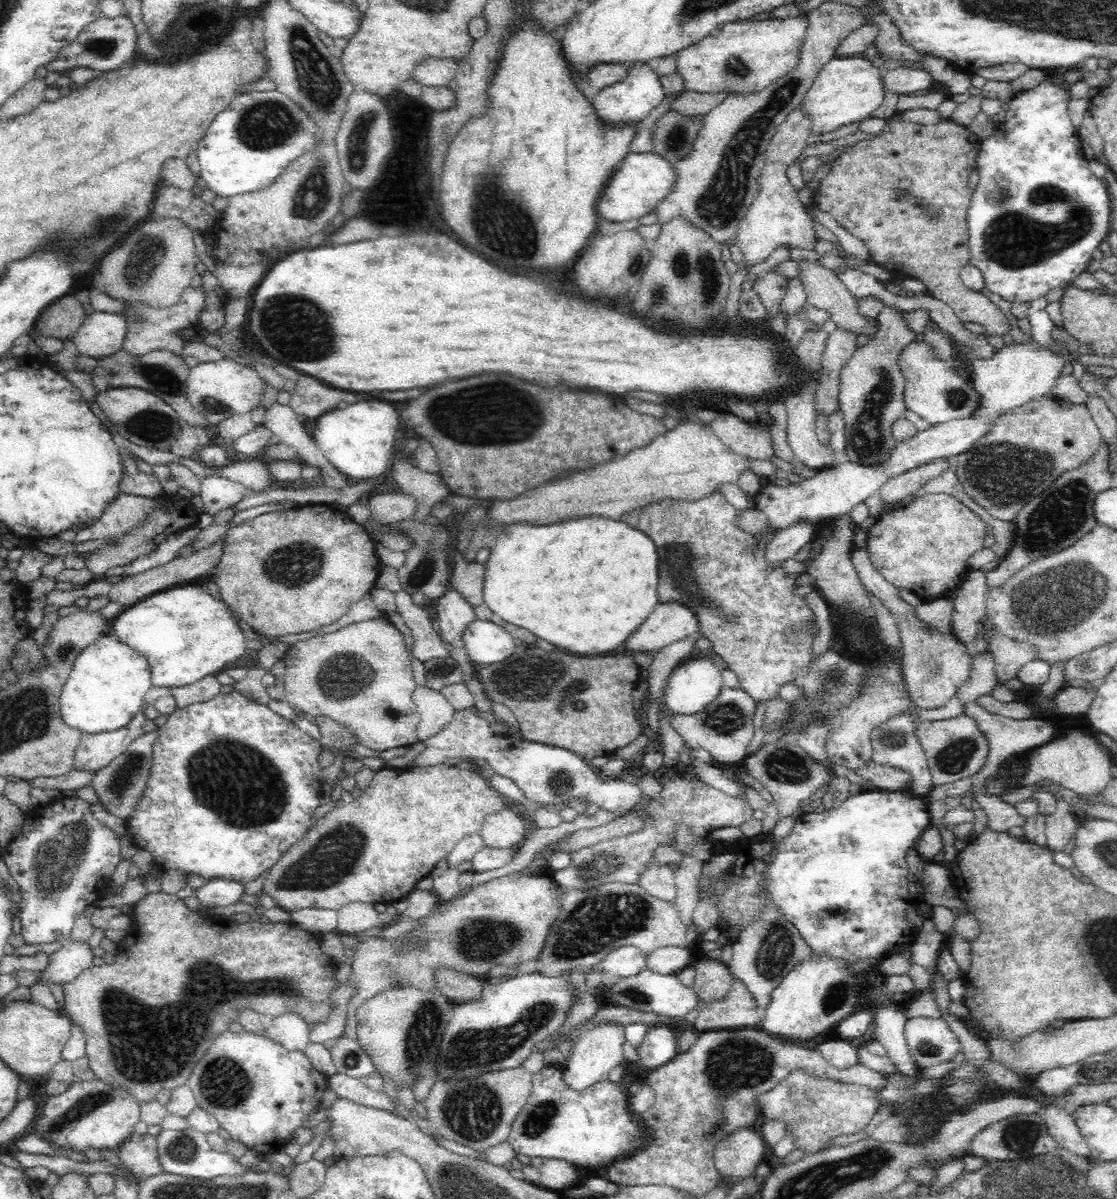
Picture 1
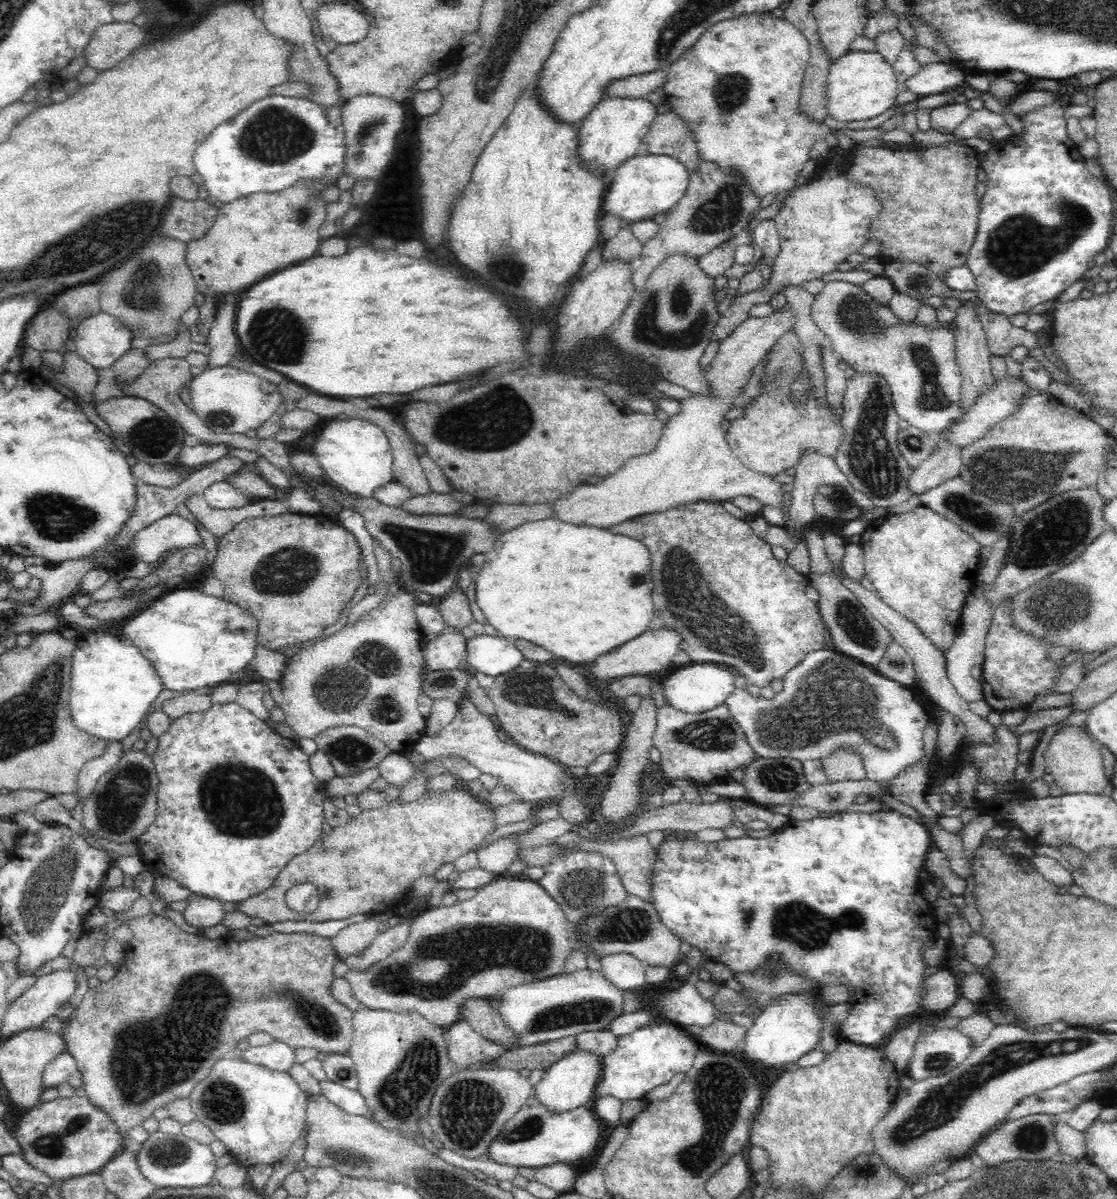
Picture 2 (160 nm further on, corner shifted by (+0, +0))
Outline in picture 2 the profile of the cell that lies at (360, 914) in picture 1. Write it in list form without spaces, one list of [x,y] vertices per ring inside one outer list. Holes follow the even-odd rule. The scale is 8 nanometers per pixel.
[[[372,917],[356,924],[348,924],[330,937],[334,952],[339,960],[345,960],[348,955],[357,955],[359,950],[370,944],[377,935],[379,919]]]

